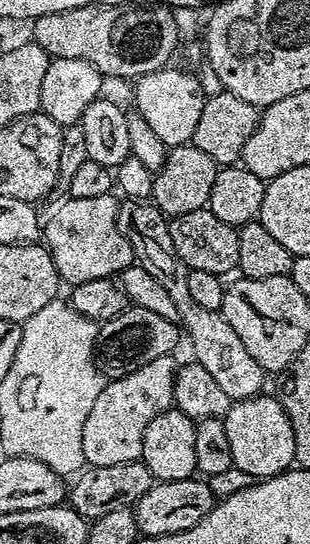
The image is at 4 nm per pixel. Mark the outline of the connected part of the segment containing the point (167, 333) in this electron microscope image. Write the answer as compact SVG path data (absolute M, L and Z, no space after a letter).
M128 306L96 330L95 363L108 380L120 379L133 373L133 369L141 369L141 365L149 365L149 361L157 361L157 357L171 355L179 343L179 335L181 339L180 328L173 321L165 321L165 317L150 309Z

